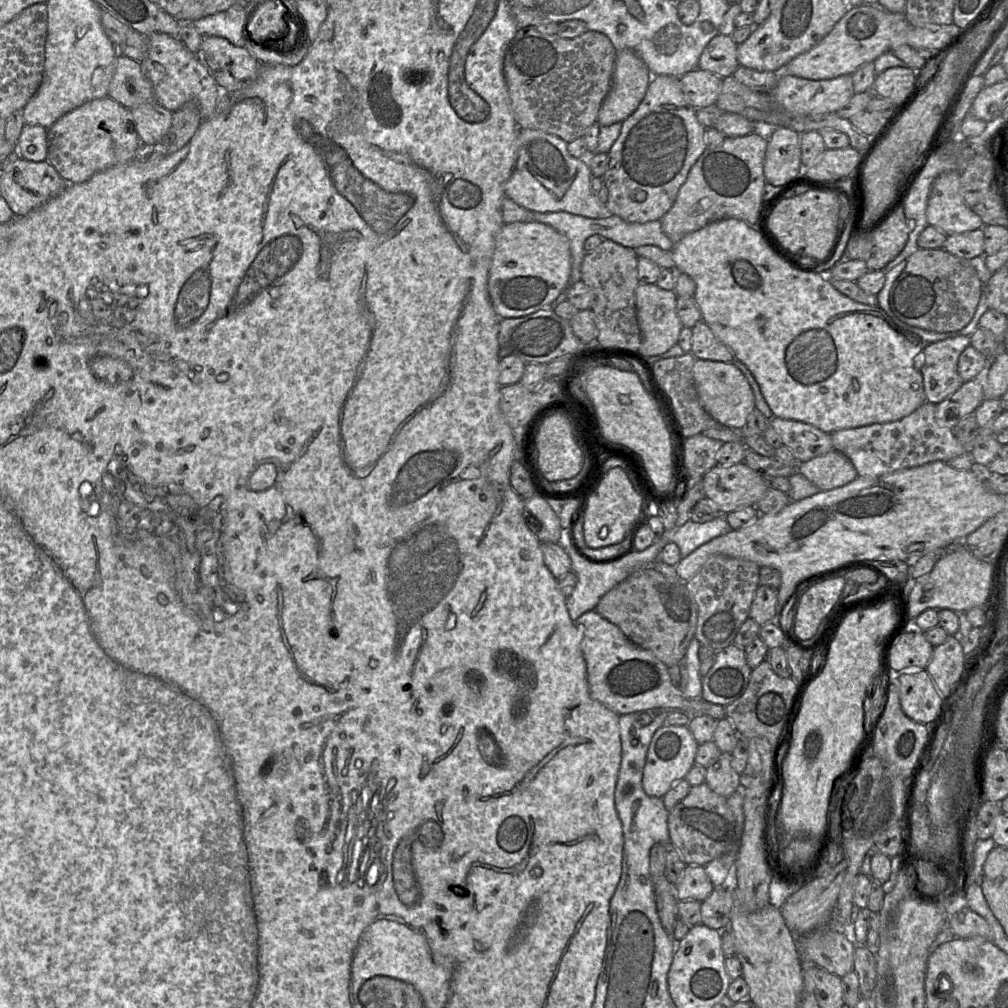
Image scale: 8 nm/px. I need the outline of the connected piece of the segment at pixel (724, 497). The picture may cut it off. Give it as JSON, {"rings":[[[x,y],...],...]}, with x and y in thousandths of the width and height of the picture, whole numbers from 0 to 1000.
{"rings":[[[737,458],[723,463],[710,461],[696,473],[699,493],[706,497],[719,511],[735,503],[750,501],[761,485],[765,483],[763,476]]]}

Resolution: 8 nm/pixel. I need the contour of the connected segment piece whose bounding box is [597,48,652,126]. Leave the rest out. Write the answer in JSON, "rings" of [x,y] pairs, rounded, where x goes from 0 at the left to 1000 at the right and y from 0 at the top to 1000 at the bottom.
{"rings":[[[623,48],[612,51],[606,87],[594,108],[593,123],[603,125],[625,115],[638,99],[646,78],[631,52]]]}

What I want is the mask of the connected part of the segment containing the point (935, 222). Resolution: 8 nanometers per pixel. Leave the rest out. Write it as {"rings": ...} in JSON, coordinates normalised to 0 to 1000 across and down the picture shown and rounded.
{"rings":[[[950,169],[938,170],[927,179],[921,196],[919,215],[922,223],[931,226],[938,234],[965,229],[976,224],[974,217],[956,200],[952,191]]]}

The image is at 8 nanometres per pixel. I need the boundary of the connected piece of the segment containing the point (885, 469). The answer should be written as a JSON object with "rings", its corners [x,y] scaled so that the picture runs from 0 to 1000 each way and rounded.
{"rings":[[[921,398],[895,416],[830,427],[823,432],[826,446],[840,452],[854,473],[870,473],[927,457],[941,458],[965,445],[965,436],[961,439],[953,439],[943,425],[931,420],[929,402]]]}

